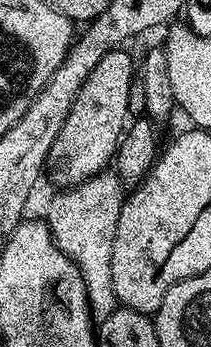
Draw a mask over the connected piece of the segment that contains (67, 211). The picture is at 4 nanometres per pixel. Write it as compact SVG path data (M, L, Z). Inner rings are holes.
M104 170L79 186L60 190L46 177L39 177L31 186L24 205L24 215L31 220L43 217L57 246L80 268L88 290L90 311L98 321L105 320L119 306L111 279L111 251L124 199L121 179L116 173Z

